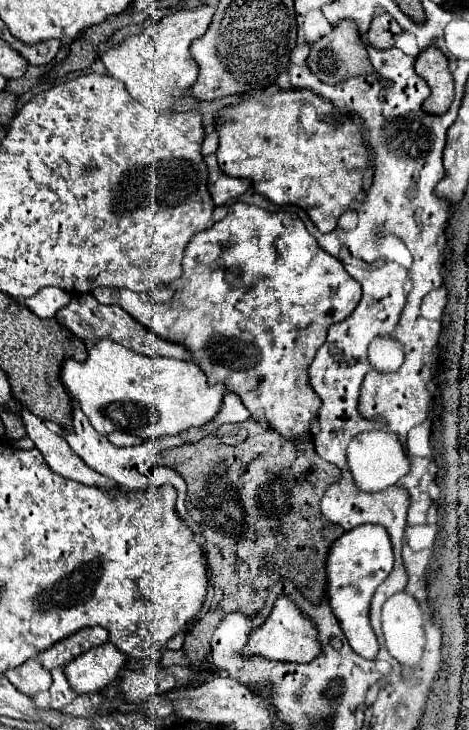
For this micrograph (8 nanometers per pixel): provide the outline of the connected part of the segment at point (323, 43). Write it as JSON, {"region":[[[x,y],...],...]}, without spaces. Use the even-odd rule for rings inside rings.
{"region":[[[343,21],[341,27],[337,25],[329,35],[325,35],[323,39],[319,39],[317,43],[311,45],[311,53],[307,57],[307,65],[311,69],[311,73],[321,81],[321,83],[327,83],[327,85],[337,85],[341,83],[343,79],[347,77],[353,77],[353,75],[365,75],[369,73],[371,69],[371,63],[367,59],[367,51],[361,43],[361,37],[359,37],[359,31],[355,27],[355,23],[349,23],[349,21]]]}

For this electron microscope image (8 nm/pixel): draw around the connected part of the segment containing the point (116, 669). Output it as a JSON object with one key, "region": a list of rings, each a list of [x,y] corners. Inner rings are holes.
{"region":[[[107,641],[101,647],[93,647],[85,655],[73,659],[73,663],[65,667],[65,673],[75,691],[95,693],[119,677],[125,661],[127,655],[121,655],[121,651]]]}

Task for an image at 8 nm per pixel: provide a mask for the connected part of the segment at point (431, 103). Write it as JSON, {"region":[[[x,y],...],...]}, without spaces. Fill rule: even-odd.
{"region":[[[427,47],[415,59],[415,71],[431,89],[431,95],[423,103],[423,111],[443,115],[453,101],[453,77],[447,67],[447,57],[439,49]]]}

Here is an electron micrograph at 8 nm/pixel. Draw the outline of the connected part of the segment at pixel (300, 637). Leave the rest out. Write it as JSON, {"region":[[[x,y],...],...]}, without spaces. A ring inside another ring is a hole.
{"region":[[[279,597],[271,615],[267,617],[267,621],[263,623],[263,627],[255,629],[247,641],[245,647],[245,655],[263,655],[271,661],[291,661],[291,663],[307,663],[313,657],[317,657],[321,651],[319,643],[317,643],[317,631],[313,627],[313,623],[301,615],[301,611],[287,599],[287,597]]]}

